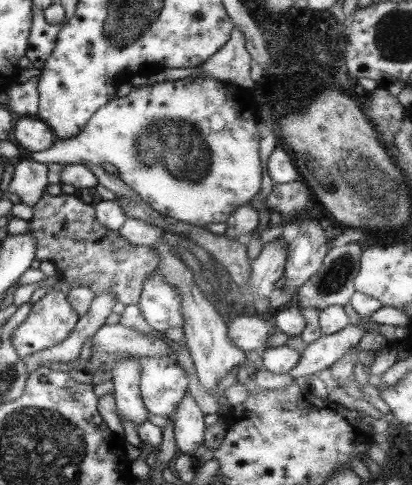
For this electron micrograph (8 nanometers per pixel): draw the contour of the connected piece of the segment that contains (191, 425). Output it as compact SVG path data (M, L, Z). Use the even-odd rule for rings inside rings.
M185 392L172 415L175 447L181 455L193 456L195 449L202 444L203 416L191 393Z

